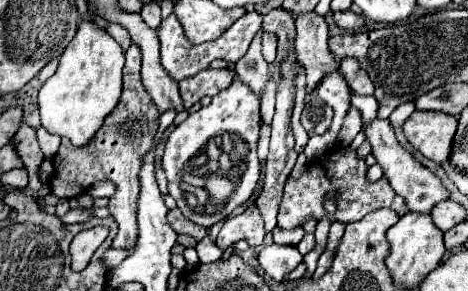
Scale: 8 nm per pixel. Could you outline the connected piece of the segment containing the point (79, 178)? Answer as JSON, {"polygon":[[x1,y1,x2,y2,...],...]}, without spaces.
{"polygon":[[131,43,125,53,125,69,123,69,123,95,117,109,105,119,103,127,97,131,95,139,81,147,73,147,69,141,61,141,57,155,53,157,55,177,51,181,51,191,55,197,77,197,85,193,97,181,115,183,115,195,109,199,109,213,119,223,119,233,113,239,115,249,133,249,137,241,137,197,139,197,139,167,141,157,153,147,153,139,159,125,159,111,141,83,141,49]]}

